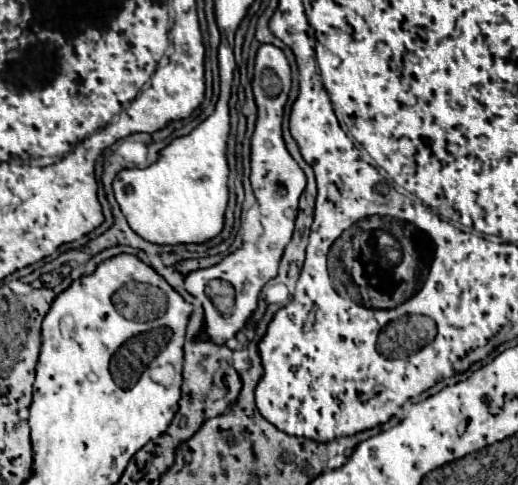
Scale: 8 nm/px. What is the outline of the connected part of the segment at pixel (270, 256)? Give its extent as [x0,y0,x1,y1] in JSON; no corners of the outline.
[184,45,306,343]

